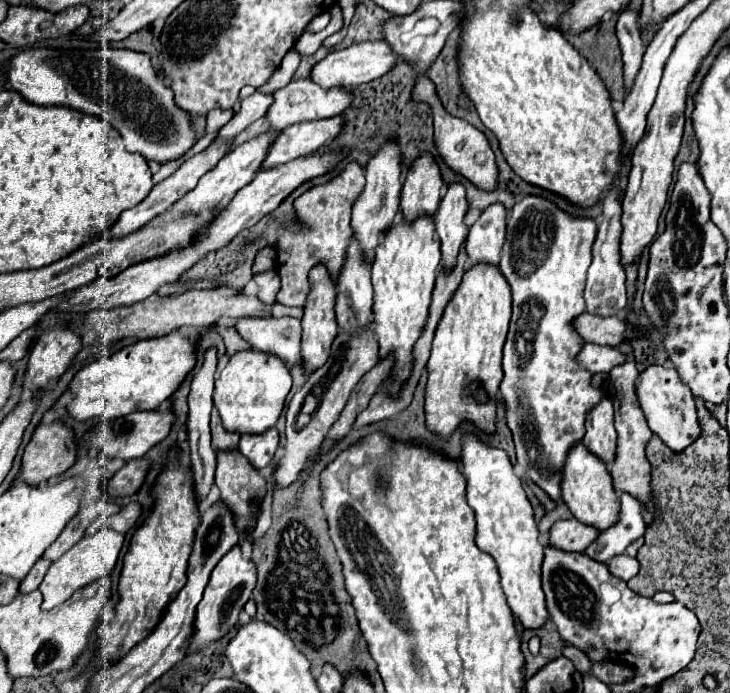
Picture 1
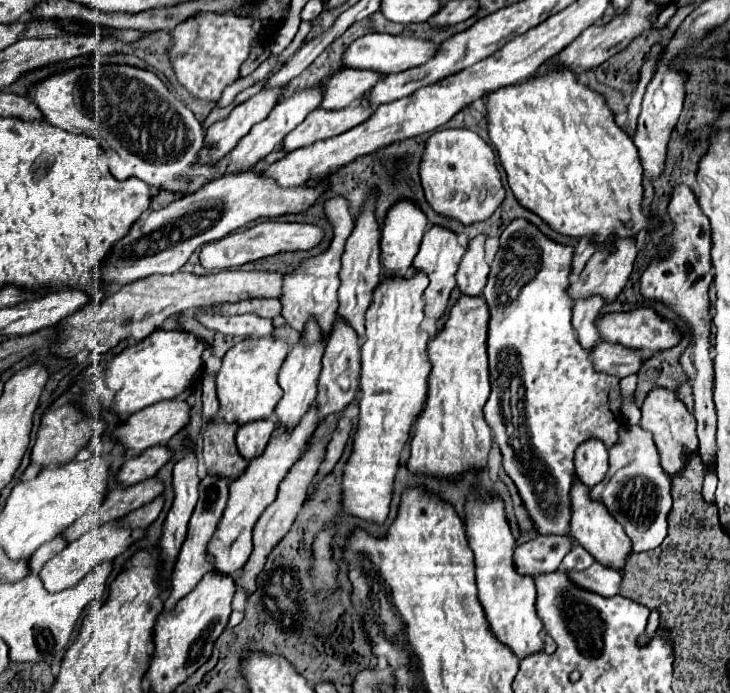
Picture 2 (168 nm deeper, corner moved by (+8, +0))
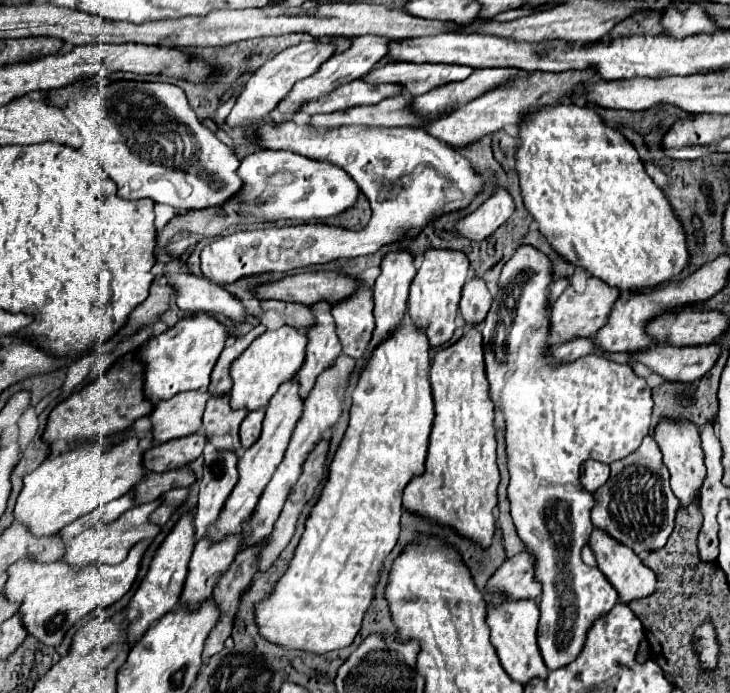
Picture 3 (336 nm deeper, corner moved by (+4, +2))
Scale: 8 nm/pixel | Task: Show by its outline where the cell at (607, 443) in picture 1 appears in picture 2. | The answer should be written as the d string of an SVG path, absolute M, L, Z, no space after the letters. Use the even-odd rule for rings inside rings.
M590 439L590 443L582 443L576 449L574 465L580 483L584 483L586 487L598 485L598 481L602 481L608 471L608 451L602 445L602 441Z

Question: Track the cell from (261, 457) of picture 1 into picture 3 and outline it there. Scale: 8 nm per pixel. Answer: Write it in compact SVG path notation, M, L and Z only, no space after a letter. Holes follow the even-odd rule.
M264 409L248 413L248 417L242 421L242 425L240 425L242 449L248 449L258 441L260 433L262 433L262 421L264 421Z

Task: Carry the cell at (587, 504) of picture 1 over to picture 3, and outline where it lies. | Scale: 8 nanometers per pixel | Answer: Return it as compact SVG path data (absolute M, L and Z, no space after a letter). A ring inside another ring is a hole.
M594 527L592 533L590 533L590 539L588 539L588 545L598 561L598 569L602 573L606 573L608 581L614 585L614 589L620 593L620 599L618 601L624 601L624 603L630 603L632 599L638 599L638 597L646 597L650 593L654 593L656 589L656 575L638 559L638 555L634 551L630 551L630 547L626 547L624 543L616 541L614 537L610 537L606 531L602 531L600 527Z

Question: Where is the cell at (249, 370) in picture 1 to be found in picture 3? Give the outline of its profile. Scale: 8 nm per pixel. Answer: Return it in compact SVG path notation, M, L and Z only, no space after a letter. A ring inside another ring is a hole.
M282 325L276 331L266 331L260 337L256 337L230 367L232 377L230 405L234 409L248 409L248 411L266 407L268 401L278 391L278 387L298 373L304 355L306 355L306 335L290 325Z

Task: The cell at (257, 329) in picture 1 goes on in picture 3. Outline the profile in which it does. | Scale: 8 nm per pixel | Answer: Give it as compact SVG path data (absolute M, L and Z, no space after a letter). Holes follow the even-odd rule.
M174 261L174 265L166 265L164 275L168 277L168 281L172 281L176 289L176 305L182 311L202 311L210 315L220 313L232 323L246 321L246 307L242 299L226 291L222 285L194 277L192 273L188 273L186 267L182 269L180 261Z

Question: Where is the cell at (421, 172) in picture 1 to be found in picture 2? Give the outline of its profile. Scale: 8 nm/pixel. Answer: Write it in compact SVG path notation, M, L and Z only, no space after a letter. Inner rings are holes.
M400 201L388 211L380 239L384 273L398 271L398 275L408 275L426 231L426 223L426 215L412 201Z

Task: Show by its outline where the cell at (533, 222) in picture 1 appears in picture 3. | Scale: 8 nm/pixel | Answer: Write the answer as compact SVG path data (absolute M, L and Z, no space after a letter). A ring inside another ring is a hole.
M520 245L502 267L498 289L490 311L480 325L484 337L484 361L490 381L490 397L506 419L504 439L510 471L508 497L512 503L512 519L526 549L536 557L536 575L542 583L538 647L548 669L558 669L574 661L586 641L586 629L616 601L618 591L610 585L598 567L588 567L580 559L580 549L594 528L590 509L594 497L580 485L580 465L586 459L612 463L636 451L650 429L652 397L646 379L636 377L630 365L614 363L602 355L584 355L576 361L552 365L548 353L550 337L550 285L554 281L554 265L548 255L532 245Z

